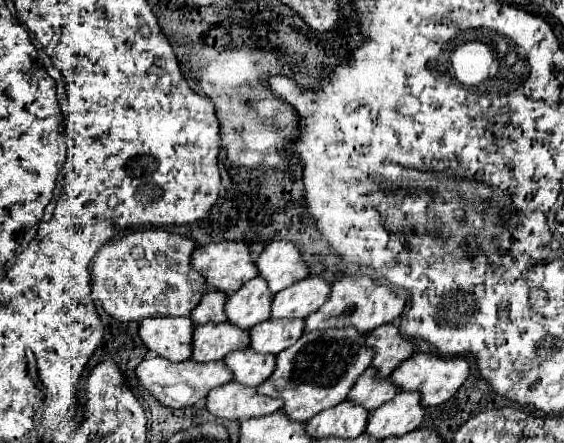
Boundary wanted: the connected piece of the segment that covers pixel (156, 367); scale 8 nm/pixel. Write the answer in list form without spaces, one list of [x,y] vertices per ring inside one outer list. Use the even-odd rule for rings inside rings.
[[[150,356],[144,358],[138,368],[136,368],[136,376],[140,380],[140,384],[164,406],[168,408],[186,408],[186,406],[194,406],[198,400],[206,398],[206,394],[216,388],[222,386],[226,382],[232,380],[232,374],[228,372],[228,368],[224,368],[224,362],[212,362],[212,364],[200,364],[194,360],[184,360],[184,362],[168,362],[164,358],[158,356]]]

